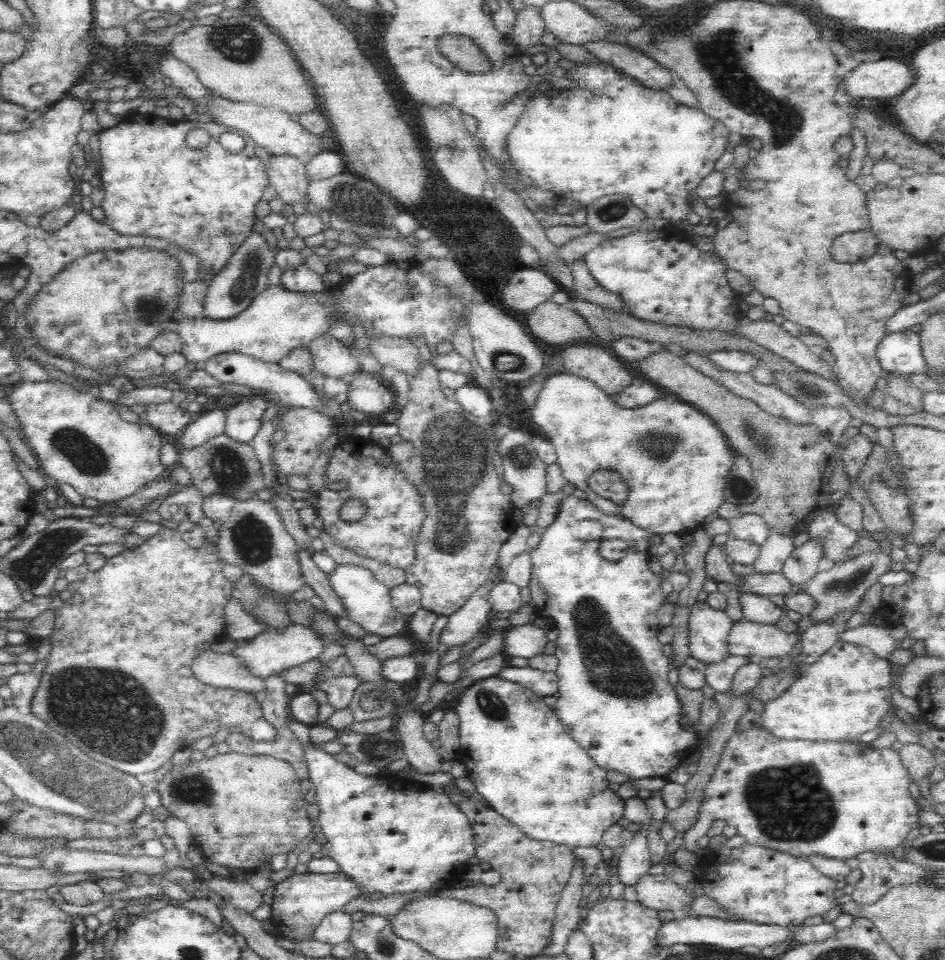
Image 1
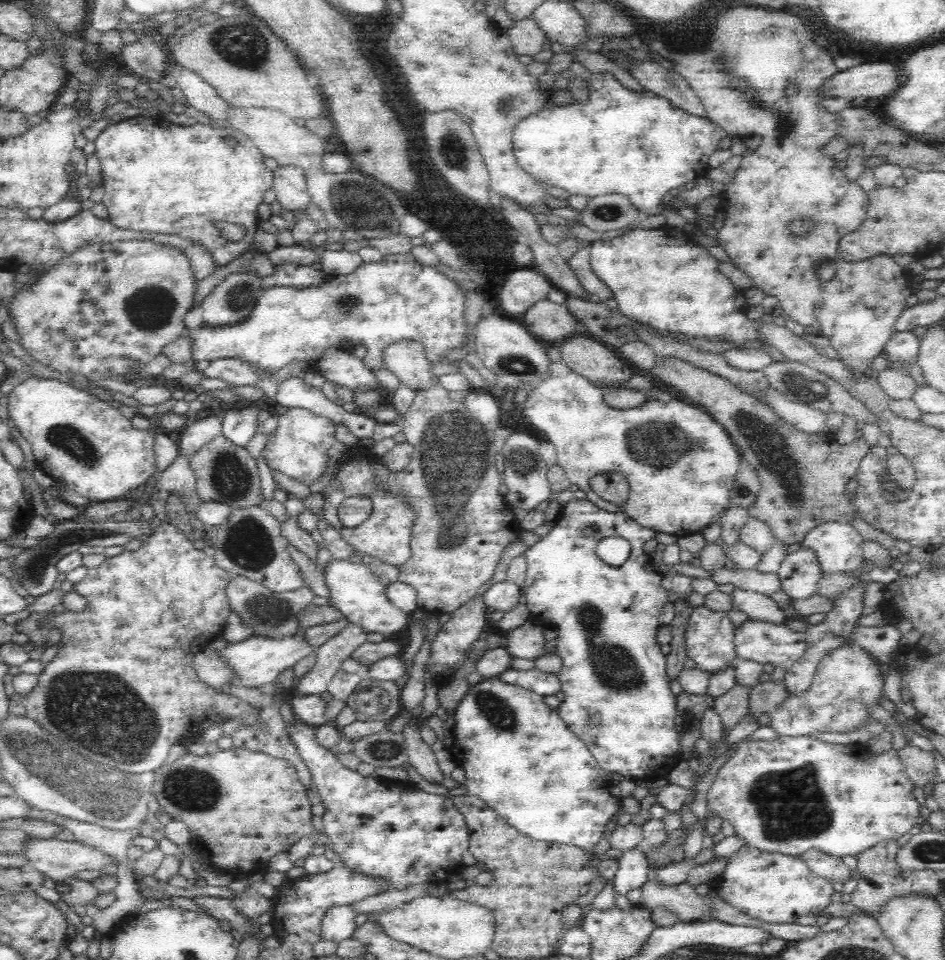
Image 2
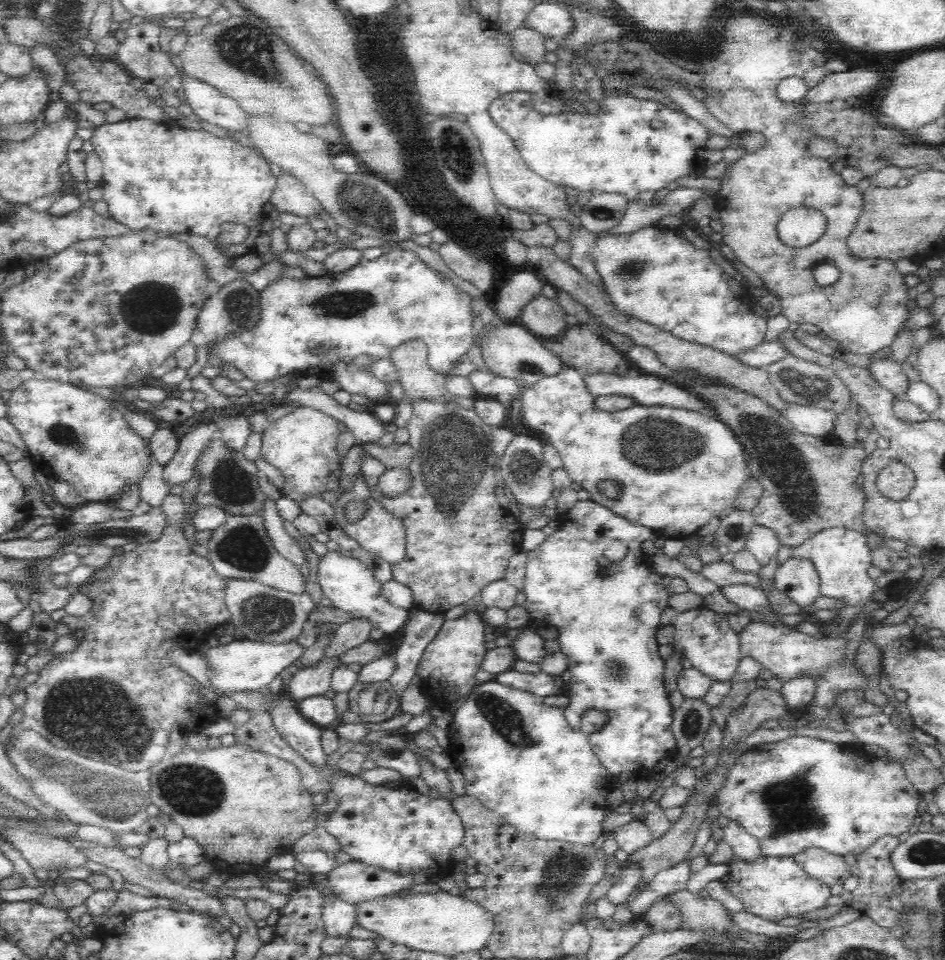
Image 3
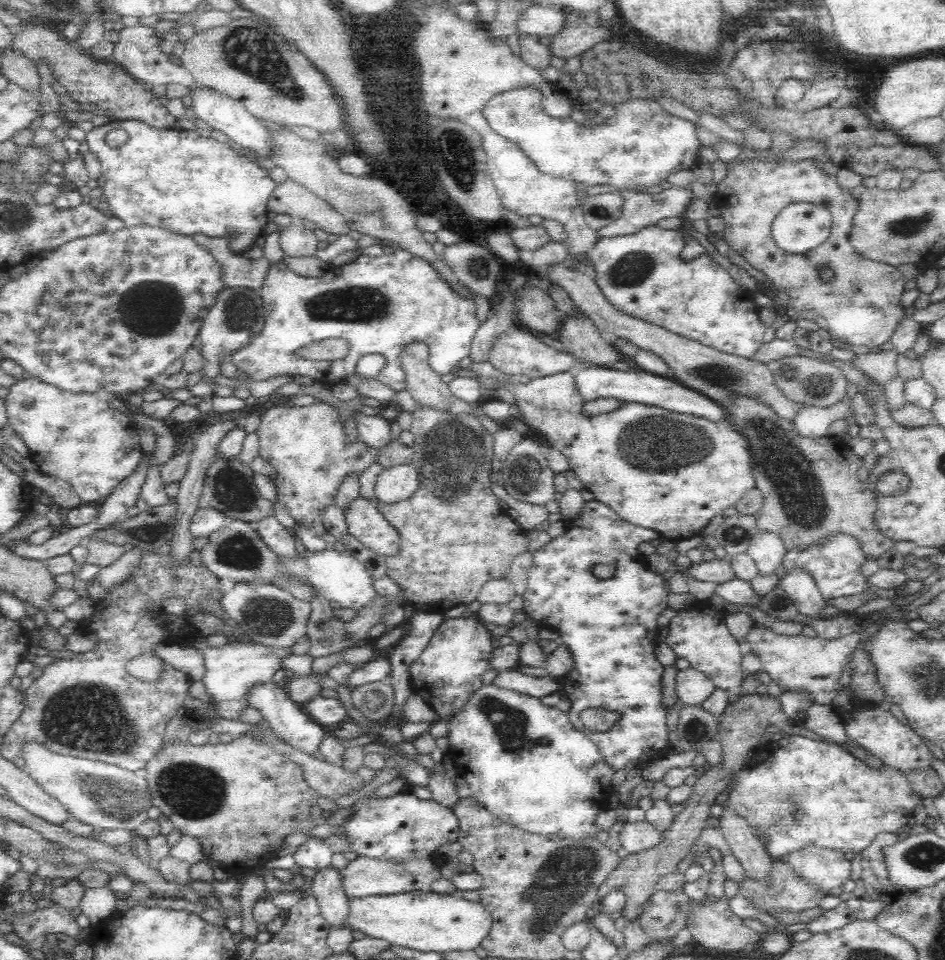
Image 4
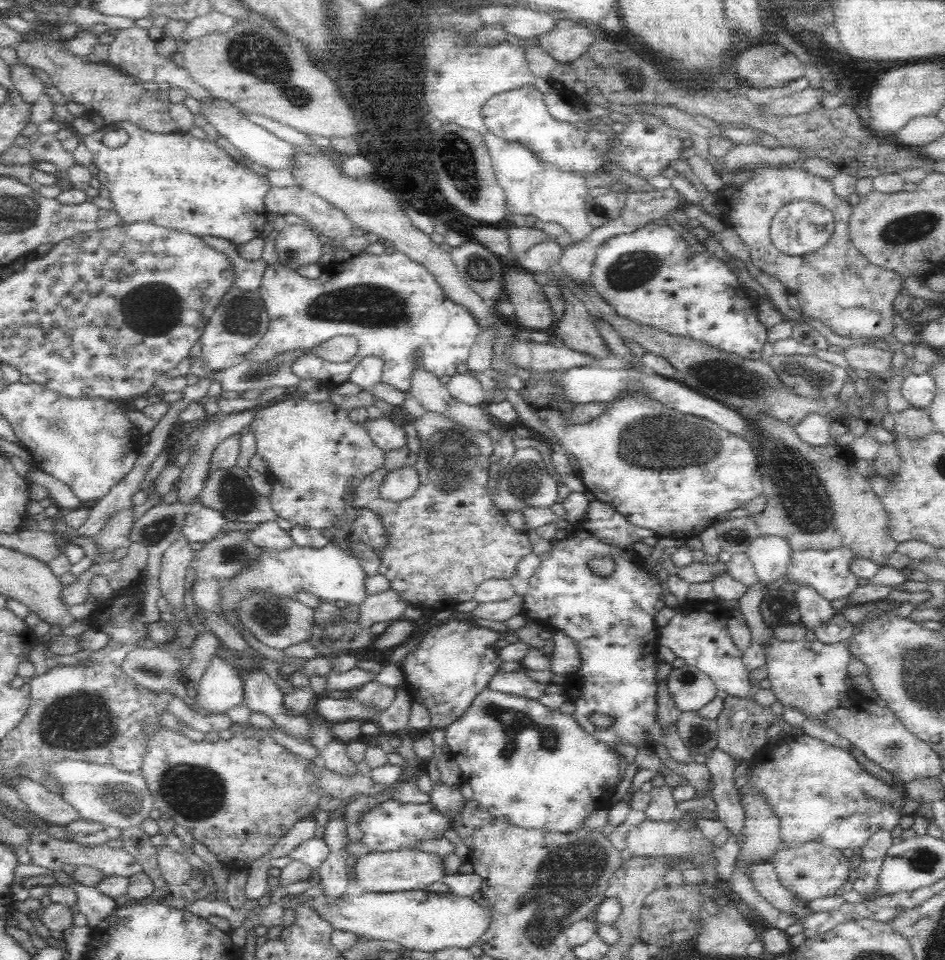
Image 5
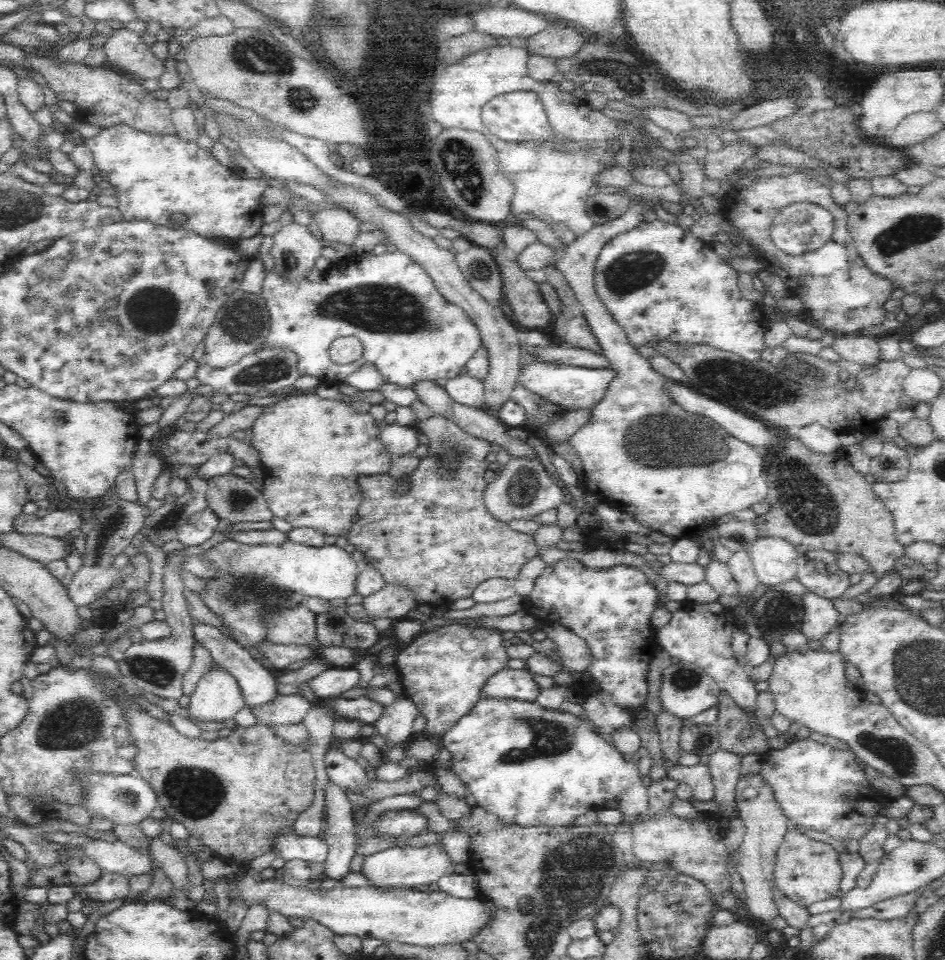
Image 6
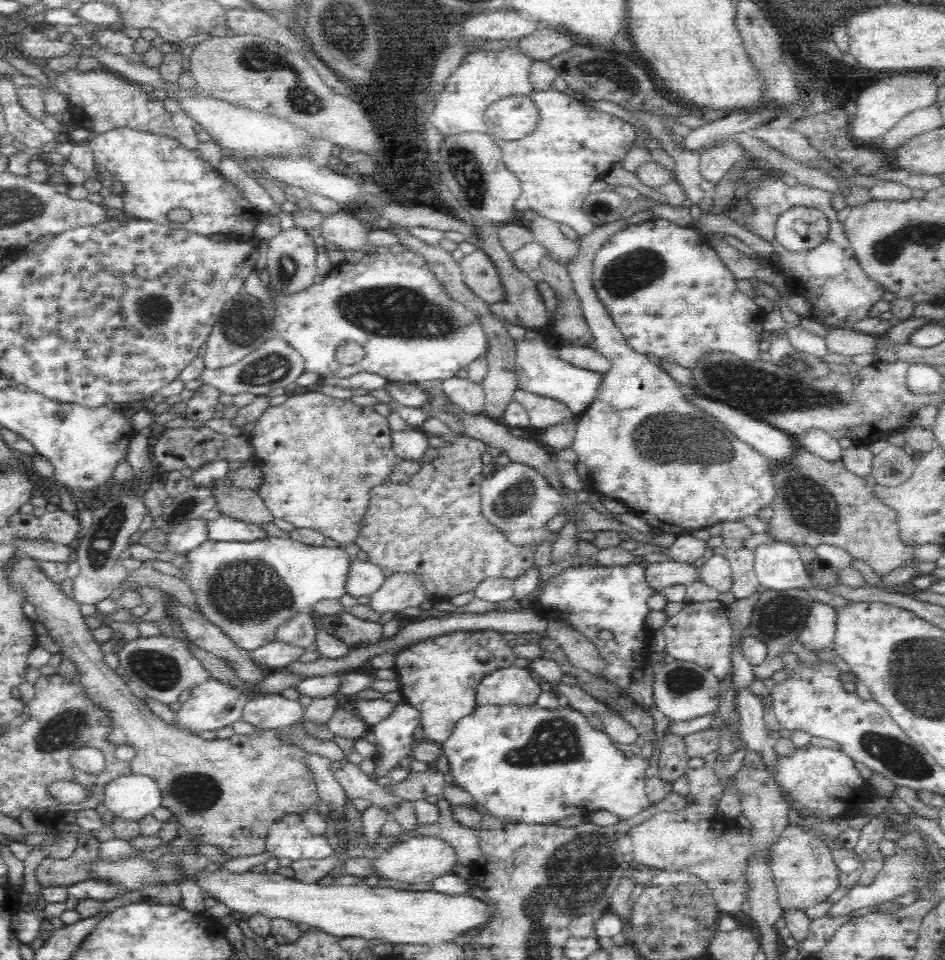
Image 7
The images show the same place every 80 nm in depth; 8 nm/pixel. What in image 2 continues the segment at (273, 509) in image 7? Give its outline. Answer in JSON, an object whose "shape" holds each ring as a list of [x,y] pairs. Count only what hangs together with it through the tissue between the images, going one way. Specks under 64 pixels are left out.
{"shape":[[[304,408],[289,409],[286,414],[279,417],[273,438],[267,442],[262,451],[270,467],[273,471],[294,478],[304,485],[318,481],[325,469],[326,452],[335,442],[337,424]]]}

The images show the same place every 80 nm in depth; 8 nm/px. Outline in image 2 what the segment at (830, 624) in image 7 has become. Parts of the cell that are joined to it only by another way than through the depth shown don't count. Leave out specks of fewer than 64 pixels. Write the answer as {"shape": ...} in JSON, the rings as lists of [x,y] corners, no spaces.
{"shape":[[[807,546],[788,553],[777,572],[782,581],[782,591],[792,598],[808,598],[814,594],[820,574],[818,557]]]}

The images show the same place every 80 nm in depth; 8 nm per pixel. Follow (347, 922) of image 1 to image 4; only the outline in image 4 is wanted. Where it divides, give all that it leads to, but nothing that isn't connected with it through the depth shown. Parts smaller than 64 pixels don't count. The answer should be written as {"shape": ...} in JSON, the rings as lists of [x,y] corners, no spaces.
{"shape":[[[331,865],[326,870],[316,872],[308,886],[311,886],[309,888],[319,903],[320,914],[330,930],[348,927],[350,902],[345,896],[339,870]]]}

